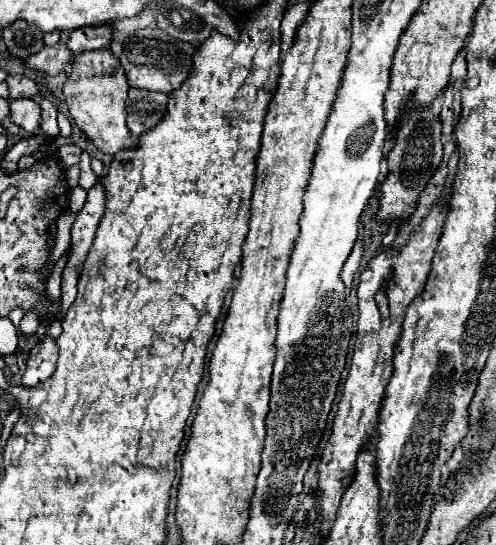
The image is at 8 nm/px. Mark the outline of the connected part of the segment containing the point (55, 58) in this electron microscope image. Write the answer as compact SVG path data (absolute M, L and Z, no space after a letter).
M64 33L60 37L58 45L44 47L40 53L30 55L22 61L26 67L30 67L34 71L40 71L46 75L58 75L60 71L66 69L66 65L72 65L72 61L74 61L74 53L66 47L66 43L68 43L68 33Z

